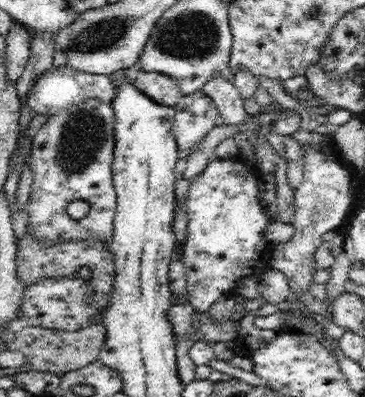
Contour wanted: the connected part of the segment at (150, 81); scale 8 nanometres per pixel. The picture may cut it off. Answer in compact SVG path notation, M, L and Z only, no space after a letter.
M135 67L125 68L110 74L109 79L117 84L123 84L127 80L139 92L163 106L172 107L182 95L179 85L171 77L160 72L145 72Z

